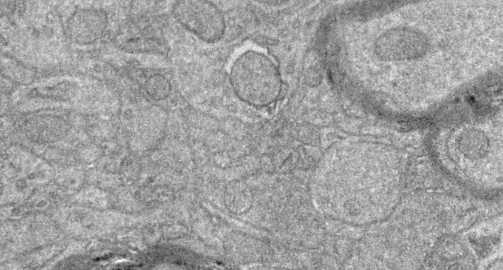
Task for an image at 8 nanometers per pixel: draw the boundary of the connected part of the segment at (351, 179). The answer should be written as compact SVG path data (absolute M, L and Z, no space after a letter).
M336 142L323 152L307 187L323 217L368 226L388 218L401 200L401 152L392 145Z

